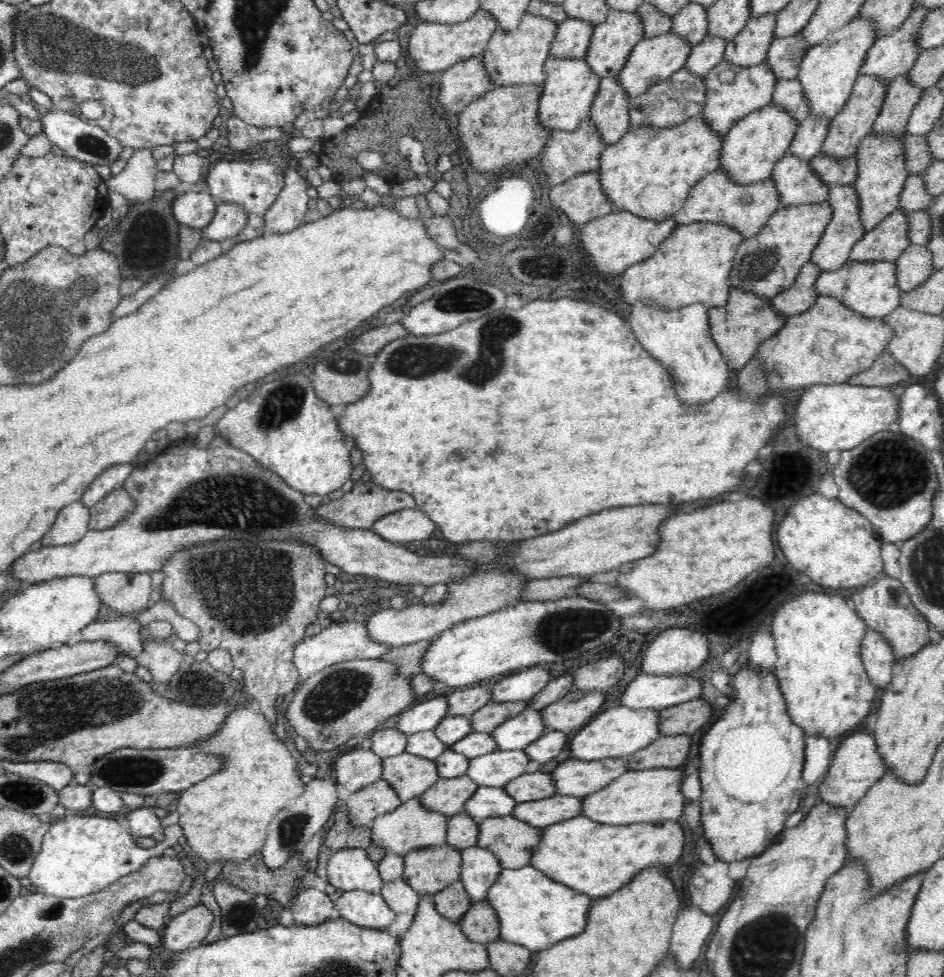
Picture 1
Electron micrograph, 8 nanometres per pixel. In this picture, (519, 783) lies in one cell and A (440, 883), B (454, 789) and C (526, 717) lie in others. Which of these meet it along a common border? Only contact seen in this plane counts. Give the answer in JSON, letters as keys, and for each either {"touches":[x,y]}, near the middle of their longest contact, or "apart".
{"A":"apart","B":"apart","C":"apart"}

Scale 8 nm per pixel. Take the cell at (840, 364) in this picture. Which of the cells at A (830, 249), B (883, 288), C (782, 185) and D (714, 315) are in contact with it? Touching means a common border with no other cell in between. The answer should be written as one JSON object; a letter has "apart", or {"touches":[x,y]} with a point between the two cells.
{"A":"apart","B":{"touches":[849,307]},"C":"apart","D":{"touches":[770,336]}}

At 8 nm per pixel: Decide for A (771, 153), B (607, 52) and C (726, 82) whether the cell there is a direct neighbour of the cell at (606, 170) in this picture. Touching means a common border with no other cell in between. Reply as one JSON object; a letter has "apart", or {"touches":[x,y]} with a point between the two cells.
{"A":{"touches":[720,153]},"B":"apart","C":{"touches":[709,126]}}

